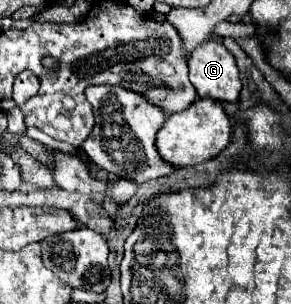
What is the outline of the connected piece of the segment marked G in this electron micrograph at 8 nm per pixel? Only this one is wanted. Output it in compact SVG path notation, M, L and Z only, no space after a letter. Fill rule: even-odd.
M206 41L198 45L188 57L190 81L196 87L198 97L210 97L216 101L236 103L242 83L234 55L218 41Z

